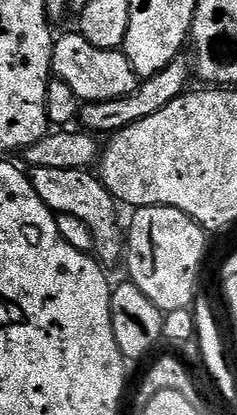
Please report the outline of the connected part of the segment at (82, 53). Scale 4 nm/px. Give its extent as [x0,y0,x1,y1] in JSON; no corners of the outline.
[52,33,138,103]

